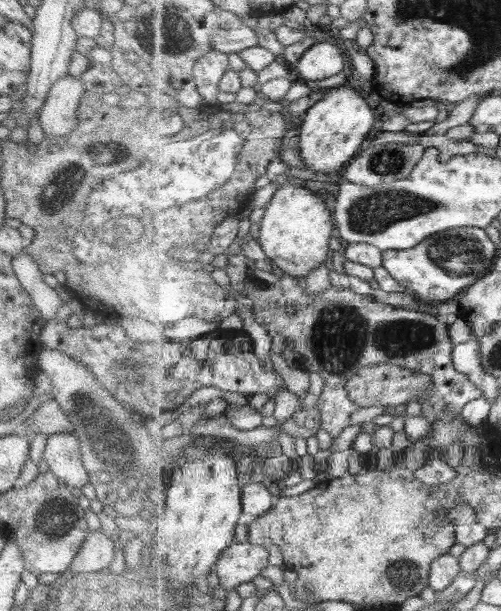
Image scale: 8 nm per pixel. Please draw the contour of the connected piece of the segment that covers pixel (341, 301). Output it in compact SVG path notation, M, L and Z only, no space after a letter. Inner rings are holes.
M248 233L241 244L240 253L231 255L227 253L227 258L228 264L224 271L230 278L231 287L236 294L241 294L253 300L251 311L255 315L256 322L263 326L273 339L278 336L284 340L288 339L292 348L301 355L300 367L306 371L317 371L325 379L325 389L321 393L318 403L322 412L322 428L331 437L337 437L351 425L367 423L386 414L386 409L383 407L377 407L376 409L358 407L349 397L346 390L347 382L350 381L353 372L365 366L392 363L393 365L406 367L411 371L430 375L434 383L430 396L423 396L420 402L423 405L423 416L431 421L437 420L443 414L445 408L461 415L467 403L482 397L482 390L467 375L453 367L453 361L451 360L453 343L451 343L451 337L449 337L449 326L445 324L443 318L437 315L434 316L433 313L422 313L421 311L381 303L381 301L376 301L373 296L360 295L355 293L353 289L341 288L341 286L330 285L323 293L307 294L308 279L287 275L283 269L277 267L275 263L271 263L263 246ZM257 261L270 262L272 271L267 273L267 271L259 269Z

